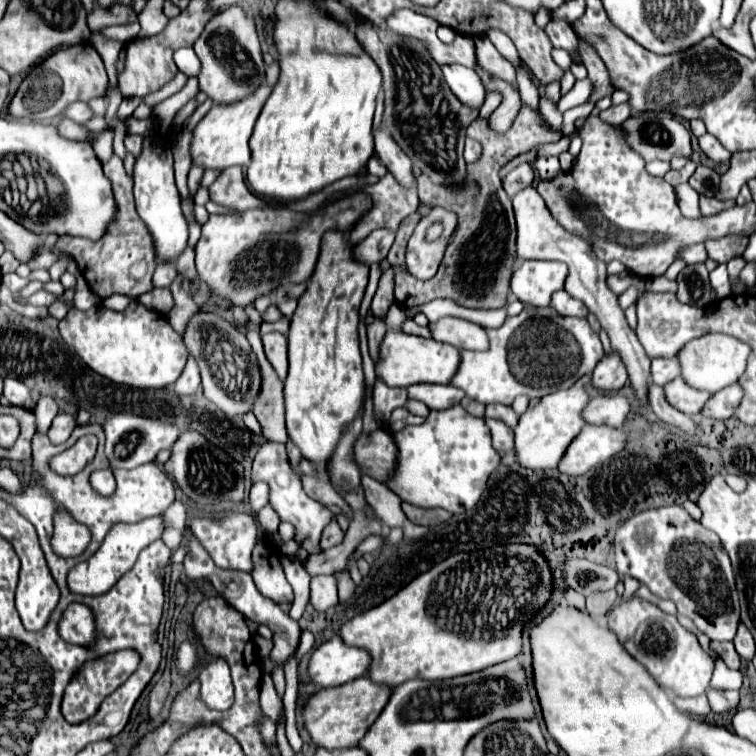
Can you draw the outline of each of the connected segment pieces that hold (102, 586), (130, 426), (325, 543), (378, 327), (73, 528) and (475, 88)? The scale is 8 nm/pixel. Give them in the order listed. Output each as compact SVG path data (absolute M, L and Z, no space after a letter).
M162 516L143 519L139 523L115 523L109 529L109 535L101 543L101 547L97 549L97 553L91 559L77 563L75 567L69 569L67 587L73 593L81 593L81 595L103 595L103 593L107 593L119 581L119 577L133 567L135 549L143 549L143 547L147 547L150 543L158 540L164 530L165 524Z
M117 413L105 423L105 455L109 459L109 469L133 469L143 463L151 463L161 449L169 449L179 437L179 427L173 421L153 421L147 417L137 417L129 413Z
M333 519L325 529L323 529L323 537L321 537L321 547L323 549L329 549L329 547L335 547L343 541L345 533L341 531L341 527L337 525L337 521Z
M375 317L375 321L367 325L369 352L375 363L377 362L379 354L379 341L381 341L381 337L385 335L385 331L387 331L387 323L385 323L385 317L383 317L383 319Z
M59 511L55 515L55 533L51 537L51 547L57 555L63 557L79 557L91 541L91 533L85 525L69 515L69 511Z
M443 65L443 75L451 91L457 95L457 99L463 105L471 109L481 109L481 105L485 103L487 91L473 69L463 65Z

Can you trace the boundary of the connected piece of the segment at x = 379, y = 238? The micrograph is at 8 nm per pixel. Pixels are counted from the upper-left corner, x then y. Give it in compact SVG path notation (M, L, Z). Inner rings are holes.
M375 229L355 247L355 259L373 265L383 261L395 241L395 233L391 229Z

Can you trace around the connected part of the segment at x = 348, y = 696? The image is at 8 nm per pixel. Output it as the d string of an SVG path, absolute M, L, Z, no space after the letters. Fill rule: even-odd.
M369 677L349 681L341 687L319 689L303 705L305 729L309 731L309 737L317 747L325 749L355 747L387 705L389 695L391 689L387 685L377 685Z

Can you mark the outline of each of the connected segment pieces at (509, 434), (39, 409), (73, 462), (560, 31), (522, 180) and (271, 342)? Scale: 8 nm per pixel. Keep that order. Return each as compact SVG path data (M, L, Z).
M487 419L487 425L493 435L493 447L497 451L511 451L513 449L513 429L499 419Z
M41 397L37 401L37 407L33 409L35 413L35 433L45 435L53 417L57 415L57 403L53 397Z
M95 435L83 436L69 449L57 455L51 465L60 475L72 476L83 471L87 463L93 461L97 449L97 437Z
M551 19L545 27L545 33L549 35L553 47L557 49L565 49L573 61L581 61L581 55L577 51L579 47L579 39L571 27L571 23L563 21L563 19Z
M523 163L523 165L519 165L517 169L513 169L513 171L503 179L503 189L507 191L509 197L513 197L513 195L517 195L521 189L531 187L531 185L533 185L533 179L535 179L533 167L527 165L527 163Z
M281 333L263 335L263 347L269 363L281 379L287 377L287 337Z

